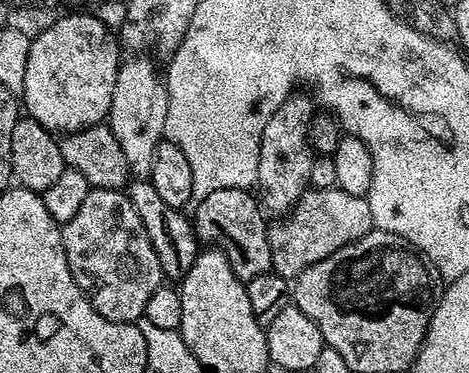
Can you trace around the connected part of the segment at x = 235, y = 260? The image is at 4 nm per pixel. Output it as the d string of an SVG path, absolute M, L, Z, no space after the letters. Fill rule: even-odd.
M245 188L213 190L213 194L193 208L195 235L204 245L220 252L229 262L233 274L244 282L257 278L262 272L271 271L271 243L267 237L269 224L263 221L265 212L260 201L251 194Z

